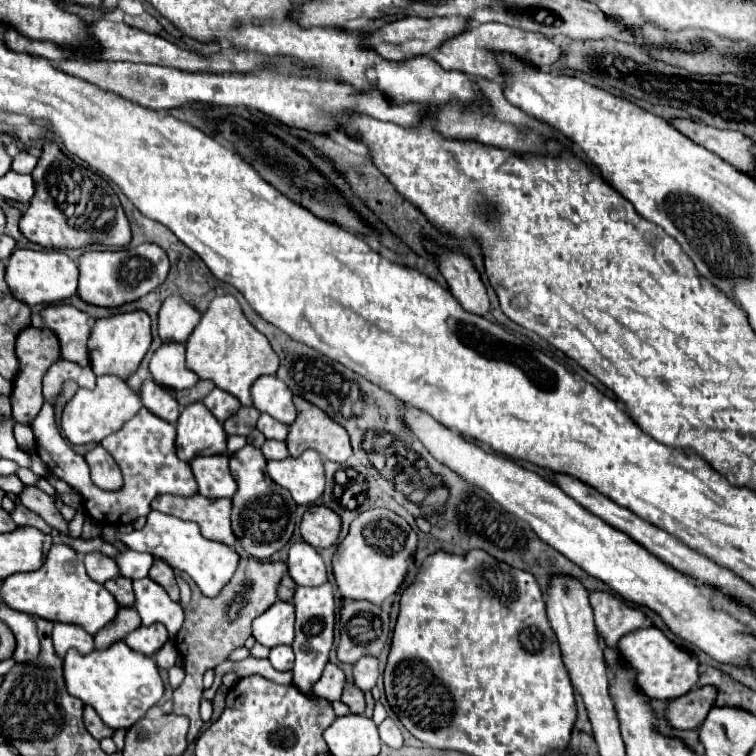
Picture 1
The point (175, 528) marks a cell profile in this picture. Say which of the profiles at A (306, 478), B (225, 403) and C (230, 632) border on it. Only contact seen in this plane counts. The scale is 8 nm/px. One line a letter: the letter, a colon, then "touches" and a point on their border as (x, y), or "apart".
A: apart
B: apart
C: touches (199, 587)

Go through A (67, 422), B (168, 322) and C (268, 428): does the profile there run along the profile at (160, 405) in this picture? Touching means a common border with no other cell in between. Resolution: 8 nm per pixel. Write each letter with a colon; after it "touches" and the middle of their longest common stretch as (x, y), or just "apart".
A: touches (140, 400)
B: apart
C: apart

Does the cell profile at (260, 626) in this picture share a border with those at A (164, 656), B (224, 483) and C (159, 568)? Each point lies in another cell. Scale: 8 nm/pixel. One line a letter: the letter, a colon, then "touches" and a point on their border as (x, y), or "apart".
A: apart
B: apart
C: apart

